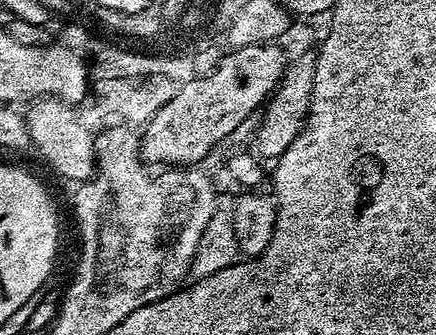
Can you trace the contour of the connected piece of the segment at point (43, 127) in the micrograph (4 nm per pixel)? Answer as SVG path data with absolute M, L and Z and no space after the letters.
M43 97L29 104L30 111L25 112L26 128L30 130L30 143L46 158L46 163L58 175L66 179L75 179L75 184L81 185L94 175L96 160L94 158L94 135L80 123L77 110L63 99Z

